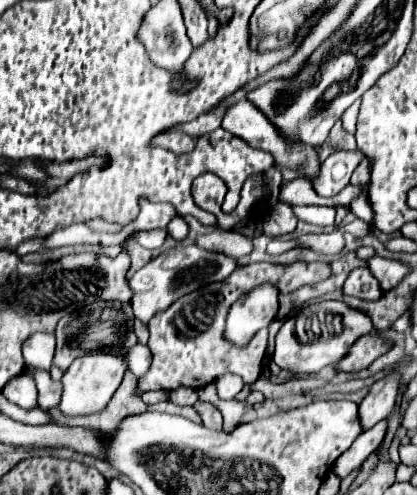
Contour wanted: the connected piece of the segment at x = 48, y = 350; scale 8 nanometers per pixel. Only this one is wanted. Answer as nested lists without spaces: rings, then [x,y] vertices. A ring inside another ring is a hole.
[[[37,332],[23,342],[23,360],[25,364],[49,370],[53,364],[53,348],[55,348],[53,334]]]

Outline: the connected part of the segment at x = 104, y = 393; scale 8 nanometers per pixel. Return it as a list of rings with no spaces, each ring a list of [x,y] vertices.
[[[87,354],[69,366],[69,370],[63,376],[63,398],[61,398],[61,412],[67,416],[83,416],[83,414],[95,414],[107,406],[115,390],[119,388],[123,374],[127,370],[127,358],[115,356],[115,354]]]

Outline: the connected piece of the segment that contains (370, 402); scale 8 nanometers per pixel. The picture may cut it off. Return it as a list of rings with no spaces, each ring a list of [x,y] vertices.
[[[389,376],[385,380],[375,382],[369,388],[369,394],[359,404],[359,422],[361,422],[361,428],[369,430],[377,422],[385,420],[391,414],[391,410],[395,408],[397,394],[399,394],[397,376]]]

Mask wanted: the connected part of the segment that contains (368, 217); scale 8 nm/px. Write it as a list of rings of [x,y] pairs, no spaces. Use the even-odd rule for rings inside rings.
[[[359,194],[357,198],[353,198],[353,202],[351,202],[351,212],[353,212],[357,218],[361,218],[363,222],[367,222],[369,226],[373,226],[373,210],[371,210],[371,206],[369,206],[367,196]]]

